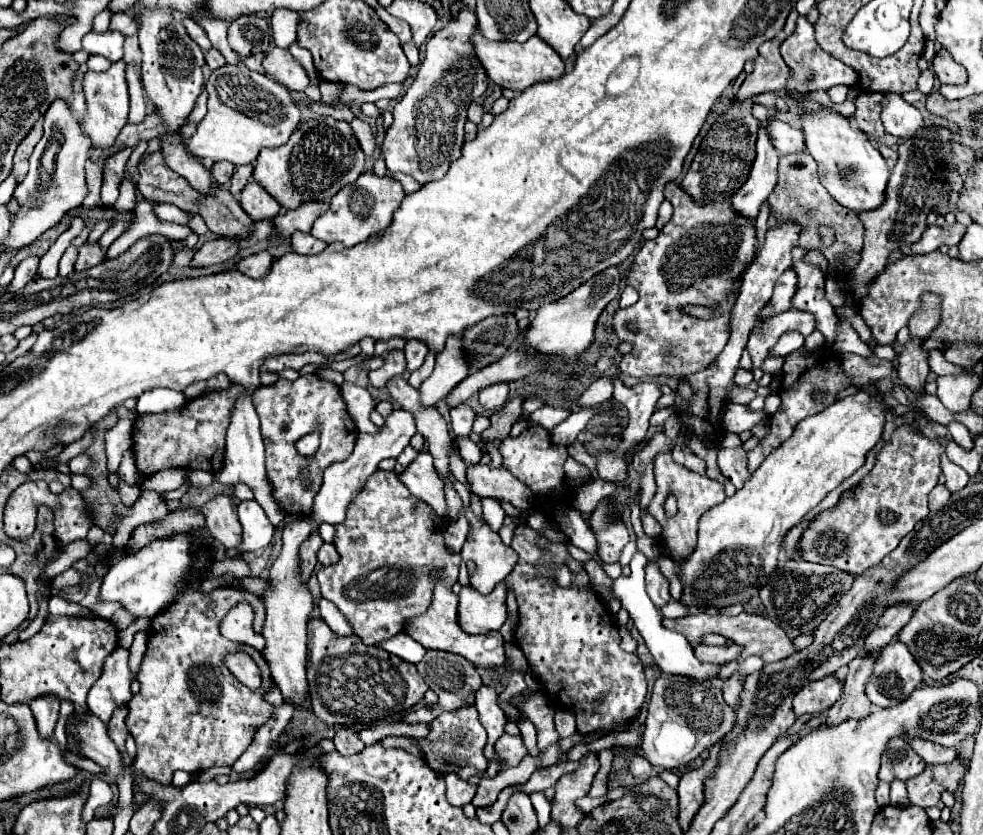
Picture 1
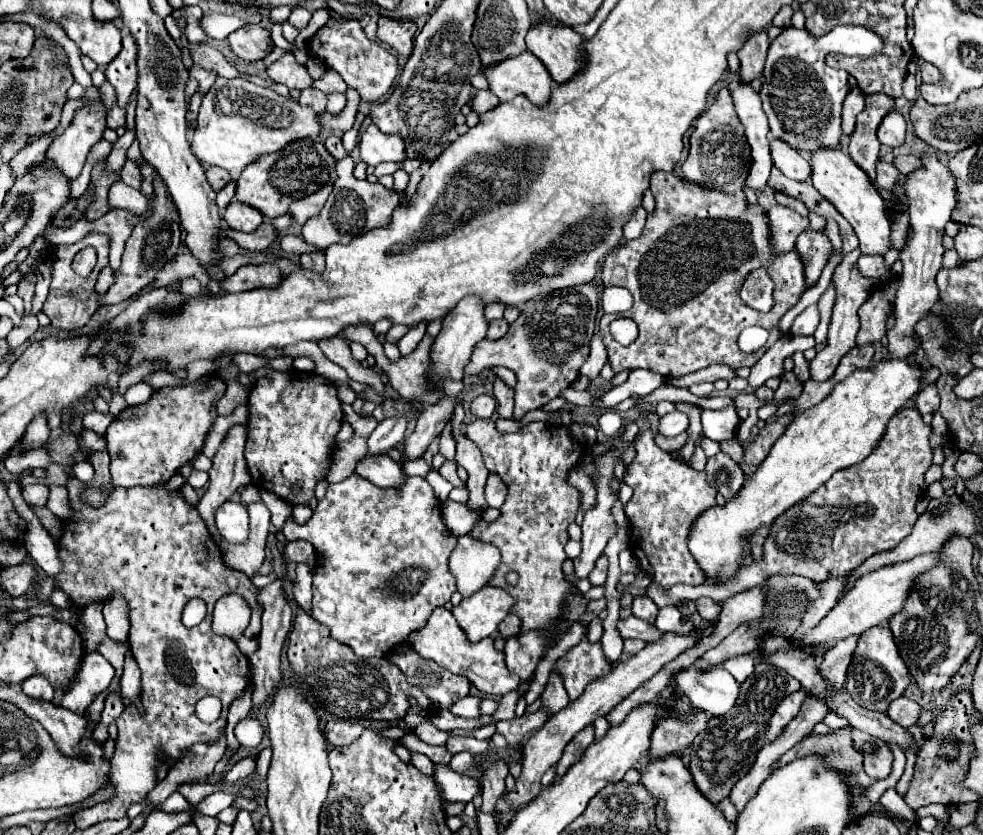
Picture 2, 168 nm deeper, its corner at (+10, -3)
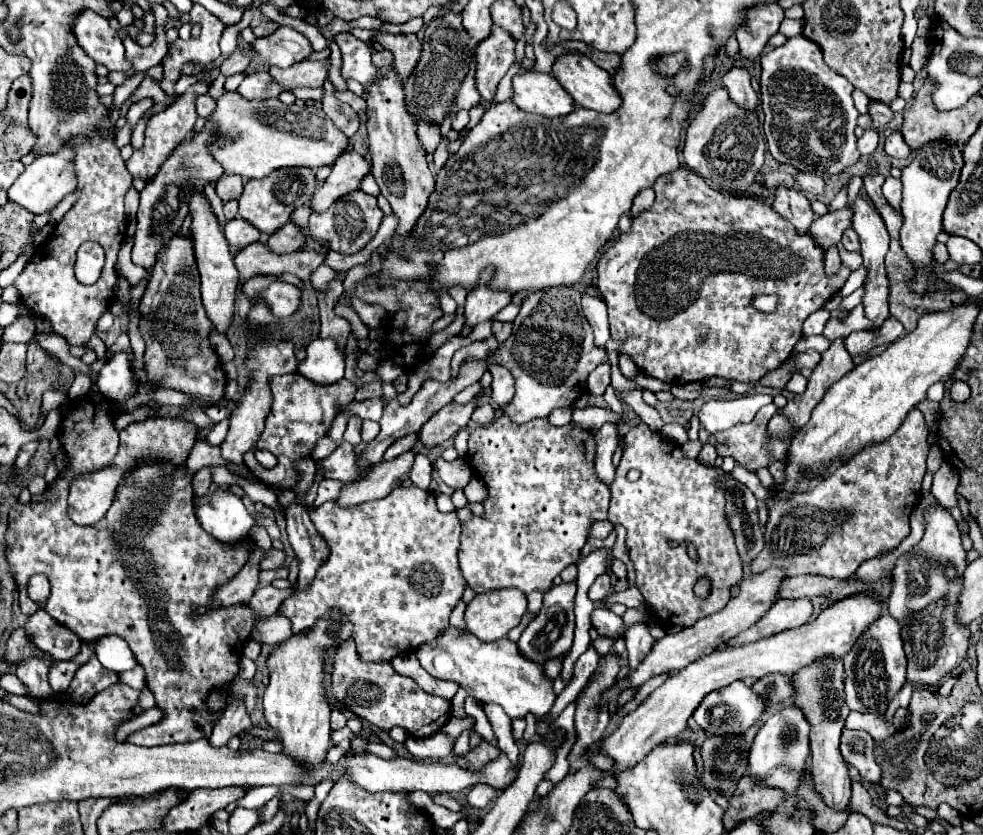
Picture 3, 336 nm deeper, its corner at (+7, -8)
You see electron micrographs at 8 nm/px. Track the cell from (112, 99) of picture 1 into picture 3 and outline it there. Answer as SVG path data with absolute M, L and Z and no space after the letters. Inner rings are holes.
M62 148L60 152L54 154L42 154L38 156L30 166L26 166L26 170L18 176L18 180L12 184L12 188L8 190L8 198L12 202L18 202L20 206L24 206L26 210L34 212L34 214L42 214L46 210L56 208L56 204L70 192L76 190L76 170L74 170L74 158L76 152L72 148Z

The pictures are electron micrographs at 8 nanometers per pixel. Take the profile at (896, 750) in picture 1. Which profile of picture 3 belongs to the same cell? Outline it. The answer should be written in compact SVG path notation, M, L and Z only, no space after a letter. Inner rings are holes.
M844 730L840 752L846 762L858 768L864 782L880 784L882 768L874 756L874 738L864 730Z

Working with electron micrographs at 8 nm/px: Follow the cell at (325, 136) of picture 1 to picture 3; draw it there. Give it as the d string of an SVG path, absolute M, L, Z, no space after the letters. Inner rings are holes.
M298 166L298 168L280 168L272 174L268 174L266 178L250 180L244 186L244 192L238 200L240 202L238 214L244 220L248 220L250 224L254 224L260 232L272 234L290 220L290 214L292 214L294 208L304 206L304 204L310 202L316 186L318 186L318 180L316 180L312 168L302 168L302 166Z

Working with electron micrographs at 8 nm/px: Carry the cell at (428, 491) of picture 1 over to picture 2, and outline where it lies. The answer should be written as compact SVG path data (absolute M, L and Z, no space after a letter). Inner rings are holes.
M365 455L357 463L355 473L369 479L377 487L399 487L405 481L403 467L389 455Z

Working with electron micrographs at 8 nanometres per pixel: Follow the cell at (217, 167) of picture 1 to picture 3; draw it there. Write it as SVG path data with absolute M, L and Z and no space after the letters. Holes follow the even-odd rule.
M224 174L216 180L216 194L222 198L222 202L238 200L240 194L242 194L242 188L244 188L244 182L242 182L240 176Z

